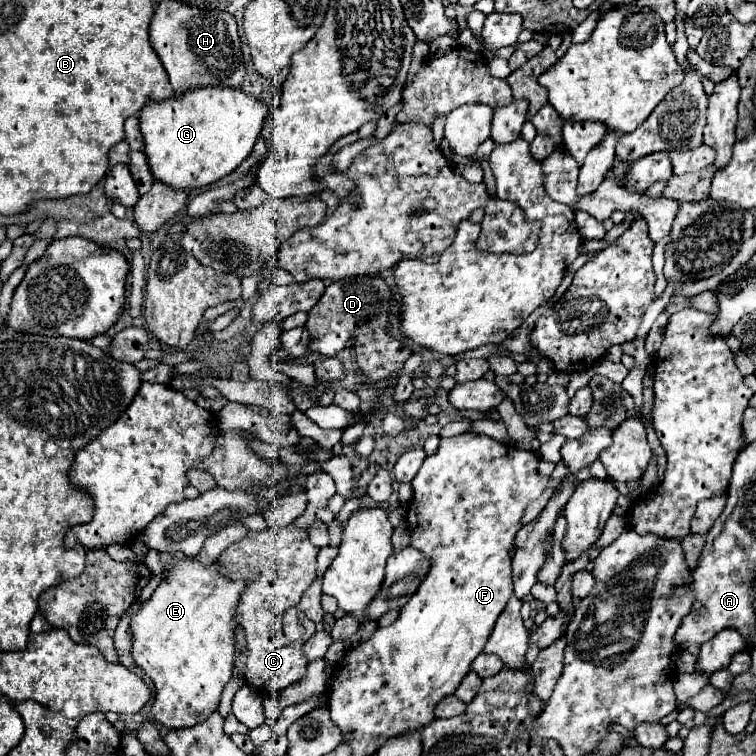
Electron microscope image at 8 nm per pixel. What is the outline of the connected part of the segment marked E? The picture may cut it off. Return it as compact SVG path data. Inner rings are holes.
M185 558L129 622L133 660L155 684L153 720L165 728L189 728L209 718L233 674L233 614L245 582L227 580L215 568L215 562L203 566L195 558Z

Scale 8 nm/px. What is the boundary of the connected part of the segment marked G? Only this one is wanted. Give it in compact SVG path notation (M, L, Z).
M197 88L189 90L181 96L173 96L165 102L151 102L141 112L139 128L145 142L145 156L151 168L151 174L157 182L173 188L173 190L197 190L203 186L209 186L223 176L231 174L253 150L263 120L267 114L267 106L251 96L247 96L243 90L229 90L229 88Z

